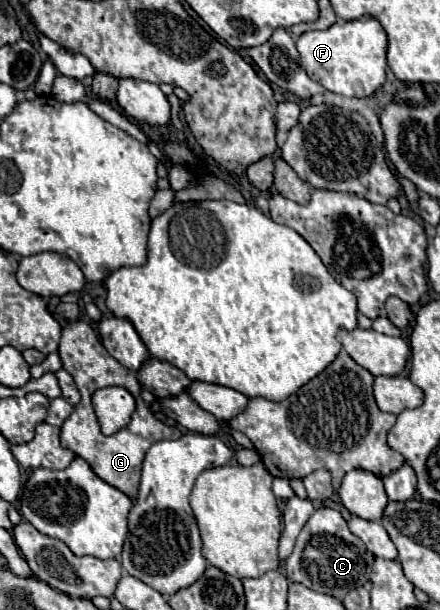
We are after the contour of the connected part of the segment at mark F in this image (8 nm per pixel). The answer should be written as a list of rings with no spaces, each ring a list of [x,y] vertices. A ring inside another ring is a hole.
[[[361,17],[353,21],[337,21],[323,31],[305,31],[297,39],[297,51],[307,75],[331,93],[371,97],[385,83],[387,35],[375,19]]]

